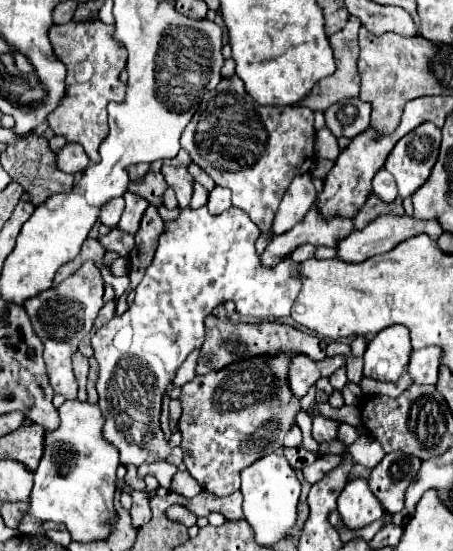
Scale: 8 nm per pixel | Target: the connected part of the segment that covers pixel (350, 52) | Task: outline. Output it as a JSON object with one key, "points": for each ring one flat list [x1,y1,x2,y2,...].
{"points":[[350,17,346,27,334,35,330,35,330,47,334,51,334,59,336,59,336,71,330,77,320,79,314,89,298,103,302,107,308,107,312,111,326,111,326,107,338,103,338,99,346,99,346,97,358,97,360,93,360,75,358,75,358,29,360,29,360,19]]}

